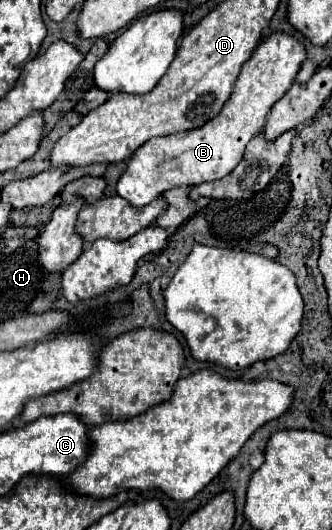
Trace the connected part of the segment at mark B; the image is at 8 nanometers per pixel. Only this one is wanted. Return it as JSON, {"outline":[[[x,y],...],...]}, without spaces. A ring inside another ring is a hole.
{"outline":[[[275,31],[265,37],[253,51],[251,59],[243,65],[227,105],[217,117],[203,127],[181,131],[165,137],[153,137],[131,157],[125,173],[117,181],[117,193],[131,205],[143,207],[171,187],[199,185],[229,175],[231,169],[243,159],[247,143],[265,127],[267,113],[275,101],[295,83],[295,75],[305,61],[305,45],[285,31]]]}

